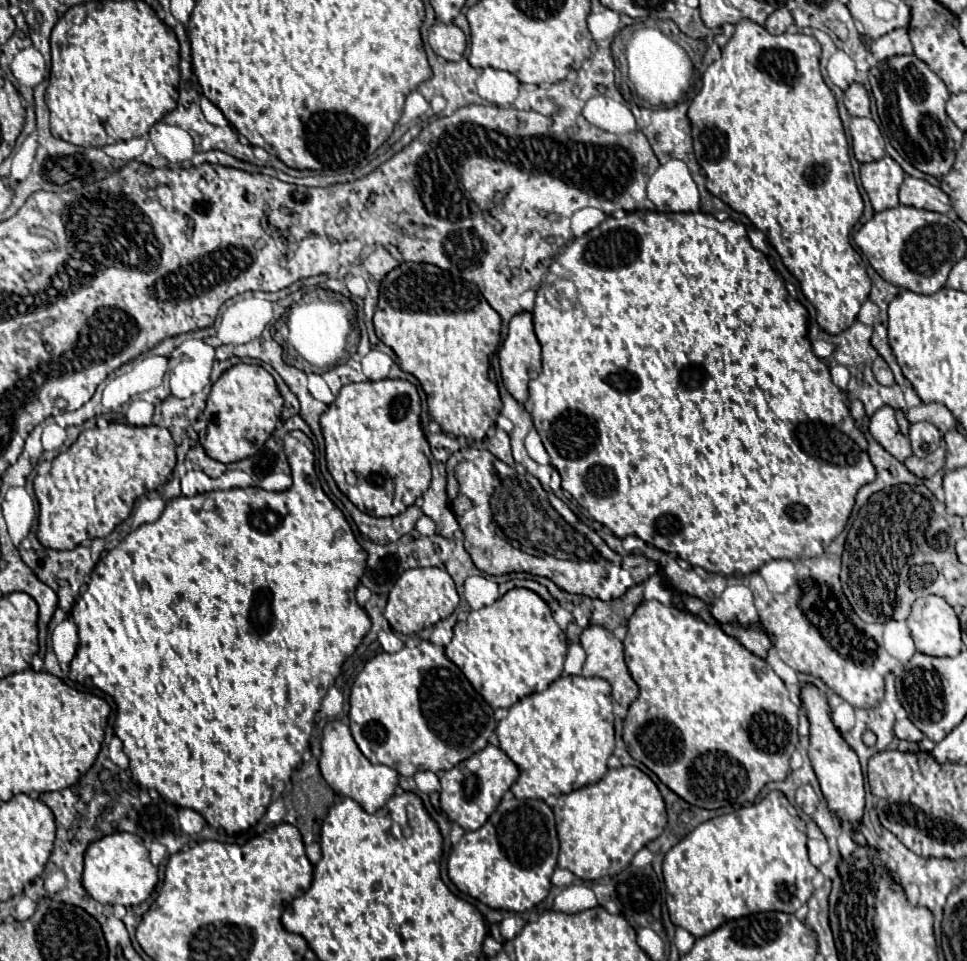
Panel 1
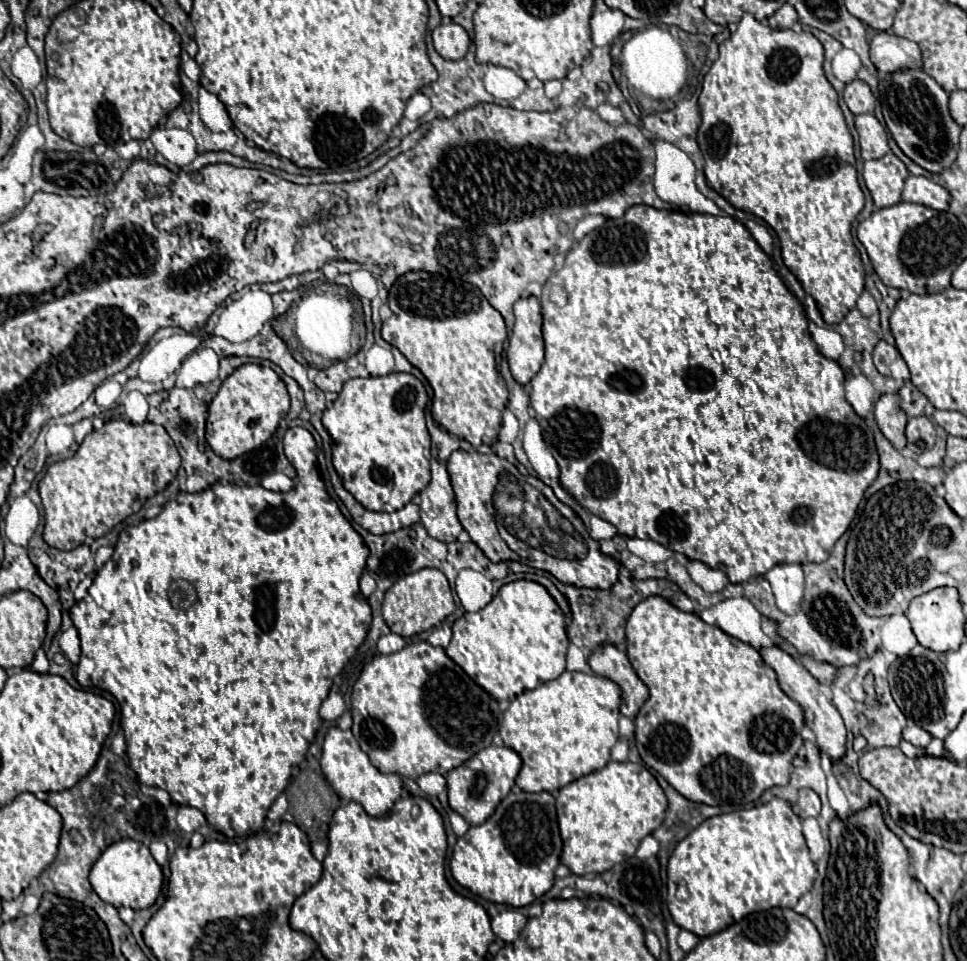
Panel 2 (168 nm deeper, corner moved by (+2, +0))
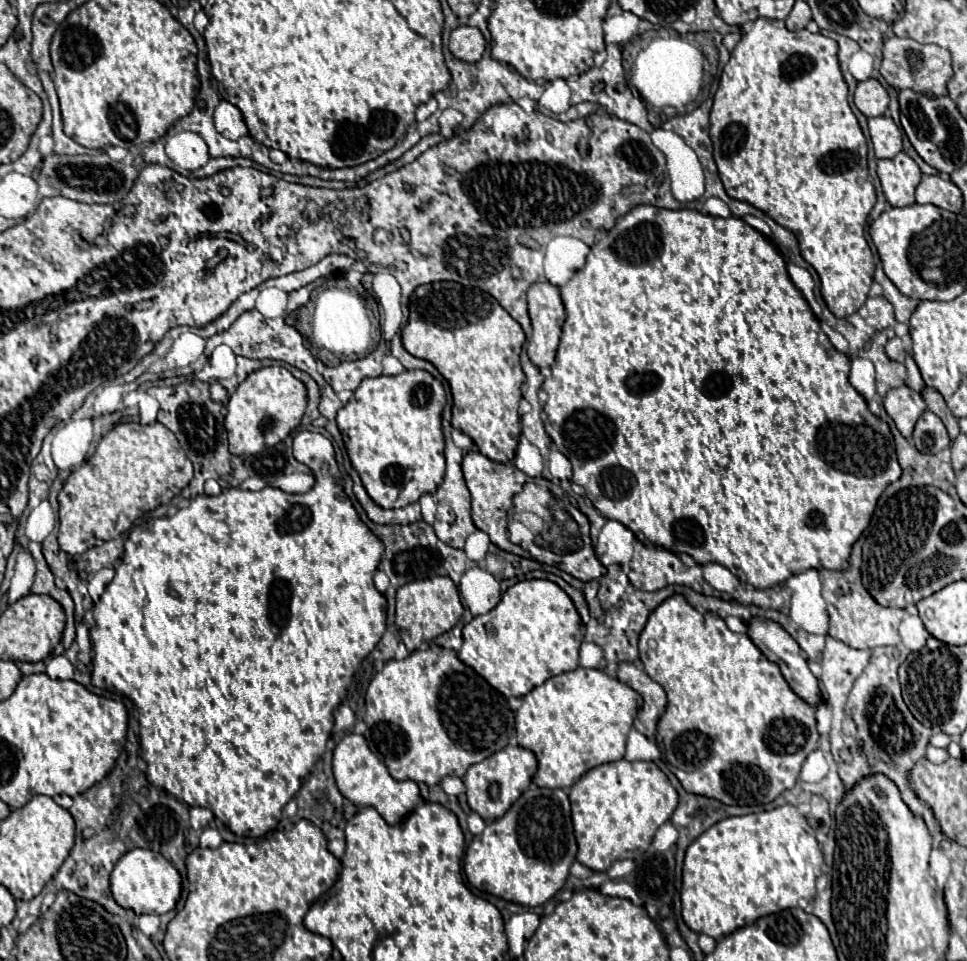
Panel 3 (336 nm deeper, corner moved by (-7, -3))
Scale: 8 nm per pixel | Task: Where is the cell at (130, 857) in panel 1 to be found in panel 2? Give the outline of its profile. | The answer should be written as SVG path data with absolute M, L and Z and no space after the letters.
M129 838L119 840L101 852L99 860L93 864L89 880L93 890L99 894L103 902L113 904L115 908L129 906L133 910L143 910L153 906L163 888L163 872L155 862L155 858L151 856L149 848Z

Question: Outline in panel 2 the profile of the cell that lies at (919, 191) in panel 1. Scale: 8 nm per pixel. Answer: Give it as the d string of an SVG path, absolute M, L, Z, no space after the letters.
M909 176L903 188L903 202L915 202L933 210L949 210L951 194L925 176Z

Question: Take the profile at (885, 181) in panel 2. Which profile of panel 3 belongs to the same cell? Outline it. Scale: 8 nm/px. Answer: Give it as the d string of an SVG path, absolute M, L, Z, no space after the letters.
M906 153L892 159L880 159L876 169L886 201L892 207L906 207L914 203L914 189L920 183L922 171Z

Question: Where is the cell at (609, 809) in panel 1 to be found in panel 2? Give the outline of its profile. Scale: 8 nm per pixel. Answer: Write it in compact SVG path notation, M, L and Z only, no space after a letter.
M609 762L605 768L577 778L557 794L557 818L563 838L561 864L579 876L611 870L615 864L629 860L643 836L661 826L665 810L665 792L643 764Z

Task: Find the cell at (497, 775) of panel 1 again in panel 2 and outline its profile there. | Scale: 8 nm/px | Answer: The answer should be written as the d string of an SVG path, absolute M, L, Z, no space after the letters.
M491 744L483 752L475 754L469 762L453 768L447 774L451 808L459 812L471 826L483 824L495 812L497 804L511 792L519 770L521 770L521 756L515 750Z

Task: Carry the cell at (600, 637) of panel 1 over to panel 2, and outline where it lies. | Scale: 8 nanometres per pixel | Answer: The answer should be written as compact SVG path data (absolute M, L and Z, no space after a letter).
M603 644L599 650L591 654L589 666L595 674L605 676L615 684L619 684L623 692L621 714L627 716L629 720L635 720L641 706L649 698L649 688L641 682L641 678L633 670L627 654L613 644Z

